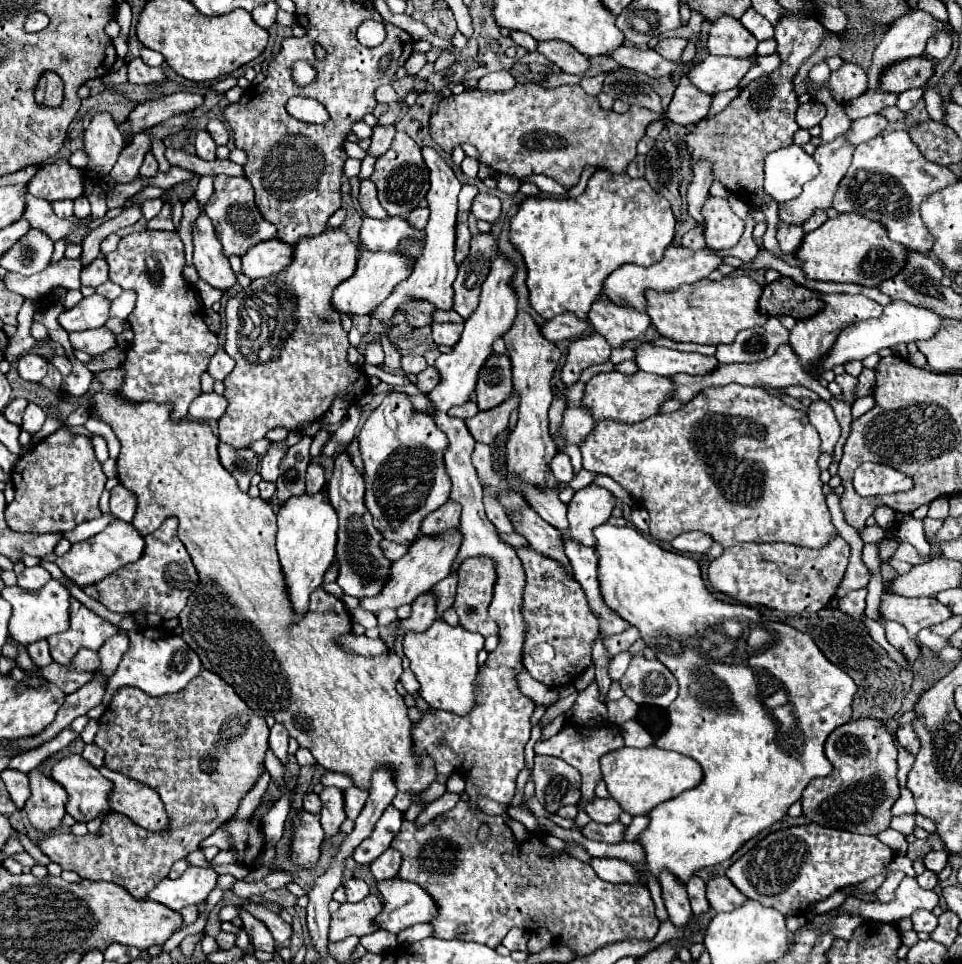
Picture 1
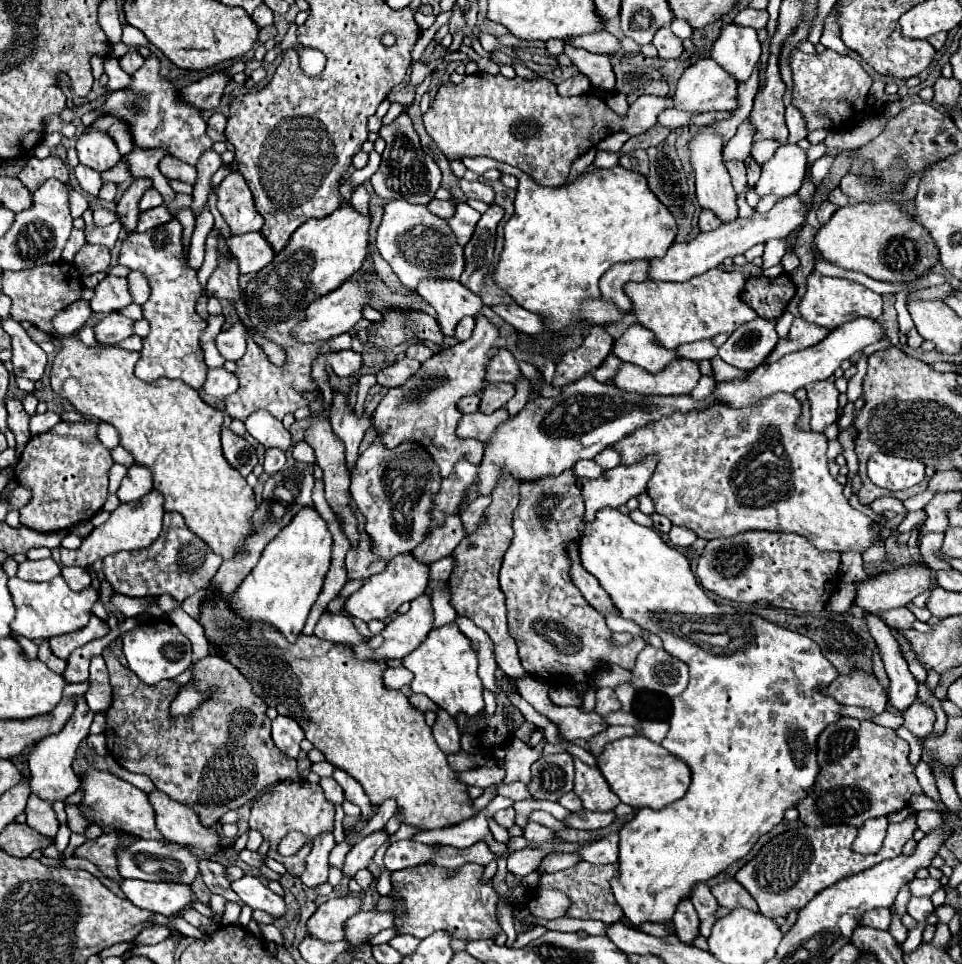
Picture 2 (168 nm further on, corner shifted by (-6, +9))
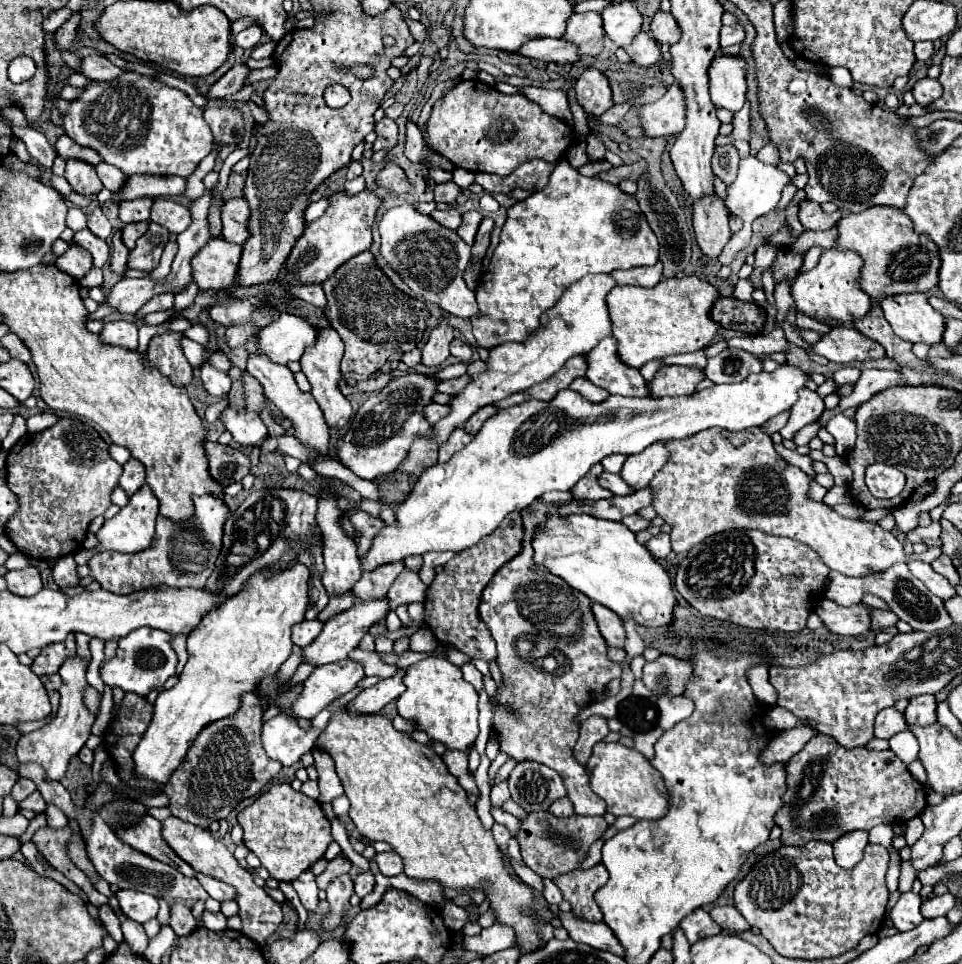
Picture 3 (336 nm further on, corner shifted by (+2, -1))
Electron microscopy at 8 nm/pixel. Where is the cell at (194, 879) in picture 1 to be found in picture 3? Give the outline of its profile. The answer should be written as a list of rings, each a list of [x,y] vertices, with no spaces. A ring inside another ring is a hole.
[[[117,890],[115,892],[121,910],[135,922],[147,922],[157,916],[159,910],[159,898],[151,894],[143,894],[137,890]]]

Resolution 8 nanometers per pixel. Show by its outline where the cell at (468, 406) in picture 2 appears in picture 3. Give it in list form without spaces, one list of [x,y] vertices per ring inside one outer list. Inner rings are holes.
[[[429,404],[425,408],[425,418],[427,422],[439,422],[441,418],[445,418],[449,414],[449,406],[441,406],[441,404]]]

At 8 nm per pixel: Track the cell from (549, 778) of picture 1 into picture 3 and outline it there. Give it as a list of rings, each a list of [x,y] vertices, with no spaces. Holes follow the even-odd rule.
[[[523,762],[509,776],[511,798],[527,812],[549,810],[549,806],[567,796],[561,776],[541,762]]]

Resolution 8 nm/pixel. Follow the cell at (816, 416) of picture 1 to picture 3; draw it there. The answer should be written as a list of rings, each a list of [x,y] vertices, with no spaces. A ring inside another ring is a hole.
[[[803,388],[799,392],[799,400],[793,404],[791,408],[791,418],[785,424],[785,428],[781,428],[781,436],[787,440],[793,440],[793,436],[807,424],[817,422],[817,418],[823,414],[825,404],[823,398],[817,392],[811,392],[807,388]]]

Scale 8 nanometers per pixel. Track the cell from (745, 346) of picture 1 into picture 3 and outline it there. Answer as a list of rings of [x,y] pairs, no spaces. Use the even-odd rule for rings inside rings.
[[[725,348],[715,358],[709,358],[705,376],[715,384],[733,384],[747,378],[751,372],[761,372],[763,362],[759,356],[739,348]]]

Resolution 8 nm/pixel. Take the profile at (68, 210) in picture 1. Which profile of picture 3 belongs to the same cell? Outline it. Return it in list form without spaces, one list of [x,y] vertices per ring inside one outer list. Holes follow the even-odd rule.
[[[71,206],[71,208],[69,208],[67,226],[69,226],[73,232],[79,232],[79,230],[87,228],[87,216],[81,212],[81,208],[77,208],[77,206]]]

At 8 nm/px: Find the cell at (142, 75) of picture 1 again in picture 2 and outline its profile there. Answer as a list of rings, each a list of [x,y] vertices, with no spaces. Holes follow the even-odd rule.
[[[129,52],[119,58],[119,64],[127,74],[133,74],[135,70],[139,70],[143,66],[143,62],[145,62],[145,58],[139,52]]]

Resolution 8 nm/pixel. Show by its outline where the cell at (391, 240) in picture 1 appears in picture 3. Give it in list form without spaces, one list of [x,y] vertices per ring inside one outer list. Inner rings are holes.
[[[411,204],[387,210],[379,220],[381,248],[379,254],[393,268],[413,294],[423,302],[433,302],[453,316],[479,316],[475,294],[463,280],[463,270],[469,264],[471,248],[449,228],[437,224],[431,216],[423,216]]]

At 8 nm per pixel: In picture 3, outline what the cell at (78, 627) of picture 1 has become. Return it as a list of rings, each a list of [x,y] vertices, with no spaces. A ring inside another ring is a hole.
[[[67,638],[65,642],[59,642],[59,644],[51,644],[51,646],[45,646],[41,650],[41,654],[33,660],[31,664],[31,670],[37,674],[37,676],[43,676],[43,674],[55,674],[61,664],[75,656],[75,638]]]

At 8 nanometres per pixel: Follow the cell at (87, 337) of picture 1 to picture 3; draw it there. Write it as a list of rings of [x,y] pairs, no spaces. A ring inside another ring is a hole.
[[[107,322],[99,334],[103,344],[109,346],[121,346],[125,350],[135,350],[137,348],[137,324],[135,322]]]

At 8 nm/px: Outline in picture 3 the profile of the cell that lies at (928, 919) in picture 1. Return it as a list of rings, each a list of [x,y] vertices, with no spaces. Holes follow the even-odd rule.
[[[915,892],[901,894],[899,902],[891,910],[891,918],[899,932],[907,932],[907,930],[913,930],[915,926],[919,926],[925,920],[921,914],[921,896]]]

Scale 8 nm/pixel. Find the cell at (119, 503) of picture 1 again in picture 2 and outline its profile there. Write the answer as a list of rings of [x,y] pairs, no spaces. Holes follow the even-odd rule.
[[[135,464],[127,470],[125,478],[121,480],[121,488],[117,496],[121,502],[133,502],[133,500],[141,500],[141,496],[151,492],[151,488],[153,488],[151,470]]]

